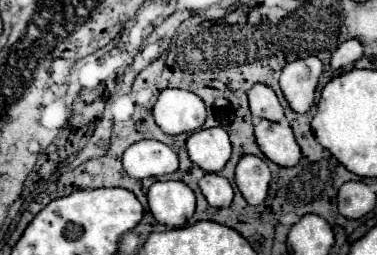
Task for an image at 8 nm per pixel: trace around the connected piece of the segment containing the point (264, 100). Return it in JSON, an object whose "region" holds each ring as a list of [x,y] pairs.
{"region":[[[262,83],[254,85],[248,91],[248,101],[250,101],[252,115],[256,115],[256,117],[262,117],[268,121],[282,121],[284,119],[282,105],[270,87],[266,87]]]}

